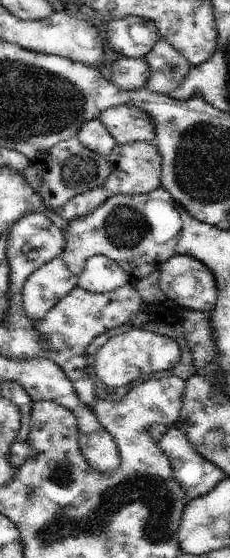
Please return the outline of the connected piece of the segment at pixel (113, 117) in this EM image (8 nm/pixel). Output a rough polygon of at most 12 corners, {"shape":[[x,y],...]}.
{"shape":[[129,105],[98,118],[117,145],[155,143],[149,113]]}

